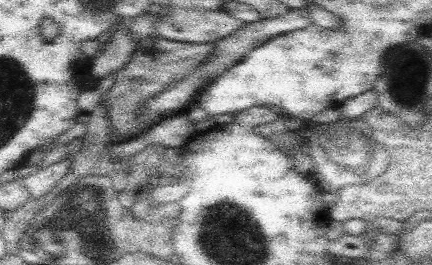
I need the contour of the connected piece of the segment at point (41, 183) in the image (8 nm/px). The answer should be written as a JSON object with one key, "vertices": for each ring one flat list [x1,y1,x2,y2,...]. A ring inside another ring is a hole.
{"vertices":[[63,159,24,178,22,182,30,191,29,199,37,199,50,192,70,172,72,163,73,159]]}

